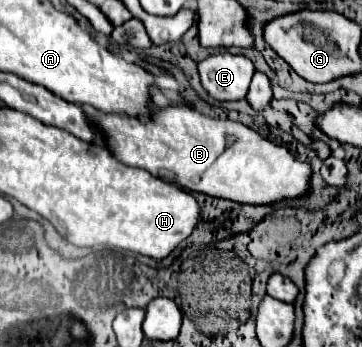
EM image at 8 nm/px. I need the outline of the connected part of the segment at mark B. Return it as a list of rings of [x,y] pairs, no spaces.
[[[171,104],[161,110],[155,110],[147,120],[139,116],[125,116],[125,114],[107,114],[101,110],[95,110],[91,106],[83,106],[85,114],[89,118],[97,116],[97,122],[101,122],[101,132],[109,136],[109,152],[121,160],[123,164],[135,166],[135,168],[145,168],[153,176],[177,184],[183,190],[189,192],[203,192],[209,196],[219,196],[219,198],[229,198],[233,202],[241,204],[271,204],[281,198],[297,198],[307,192],[311,168],[297,160],[289,148],[273,144],[265,138],[261,138],[257,132],[247,128],[241,122],[233,120],[219,120],[219,118],[209,118],[199,114],[197,110],[183,106],[183,104]]]

